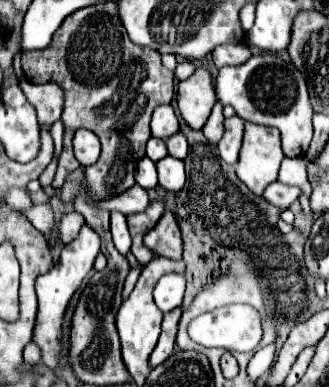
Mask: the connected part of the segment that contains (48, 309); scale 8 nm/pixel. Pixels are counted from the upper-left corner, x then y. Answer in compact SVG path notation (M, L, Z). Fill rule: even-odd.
M85 224L79 238L63 248L63 252L59 256L59 262L49 270L49 274L43 274L43 276L37 278L35 288L37 288L39 310L37 310L37 320L35 320L35 328L33 328L33 342L41 348L41 362L45 366L53 368L53 370L59 366L59 358L61 358L63 316L65 316L67 304L69 304L71 296L75 294L75 290L85 280L85 276L91 272L93 262L95 262L95 258L99 254L99 246L101 246L99 236Z

